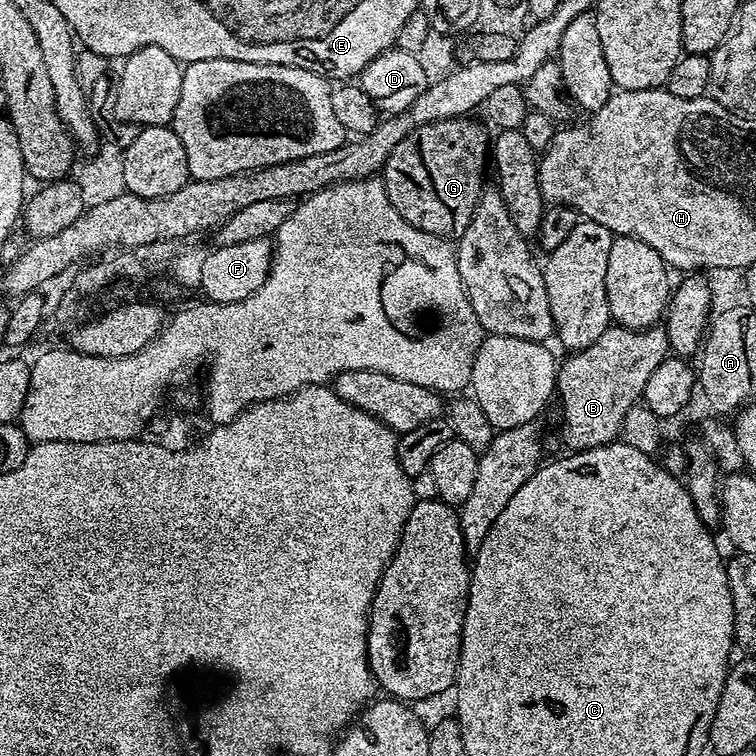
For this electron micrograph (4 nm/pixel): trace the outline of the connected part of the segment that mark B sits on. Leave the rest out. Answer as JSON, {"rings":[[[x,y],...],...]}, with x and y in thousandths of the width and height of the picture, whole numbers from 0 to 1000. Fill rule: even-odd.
{"rings":[[[806,431],[796,443],[786,452],[780,452],[780,458],[775,458],[767,466],[757,466],[753,470],[753,476],[739,483],[735,493],[735,519],[738,520],[738,529],[741,524],[741,582],[747,587],[753,599],[774,598],[782,593],[790,593],[798,587],[811,586],[820,575],[820,566],[824,563],[824,554],[833,541],[848,533],[852,517],[854,516],[854,505],[860,505],[860,495],[865,495],[865,489],[870,489],[870,484],[886,468],[884,456],[882,437],[878,431],[864,431],[860,434],[823,434],[819,431]]]}

